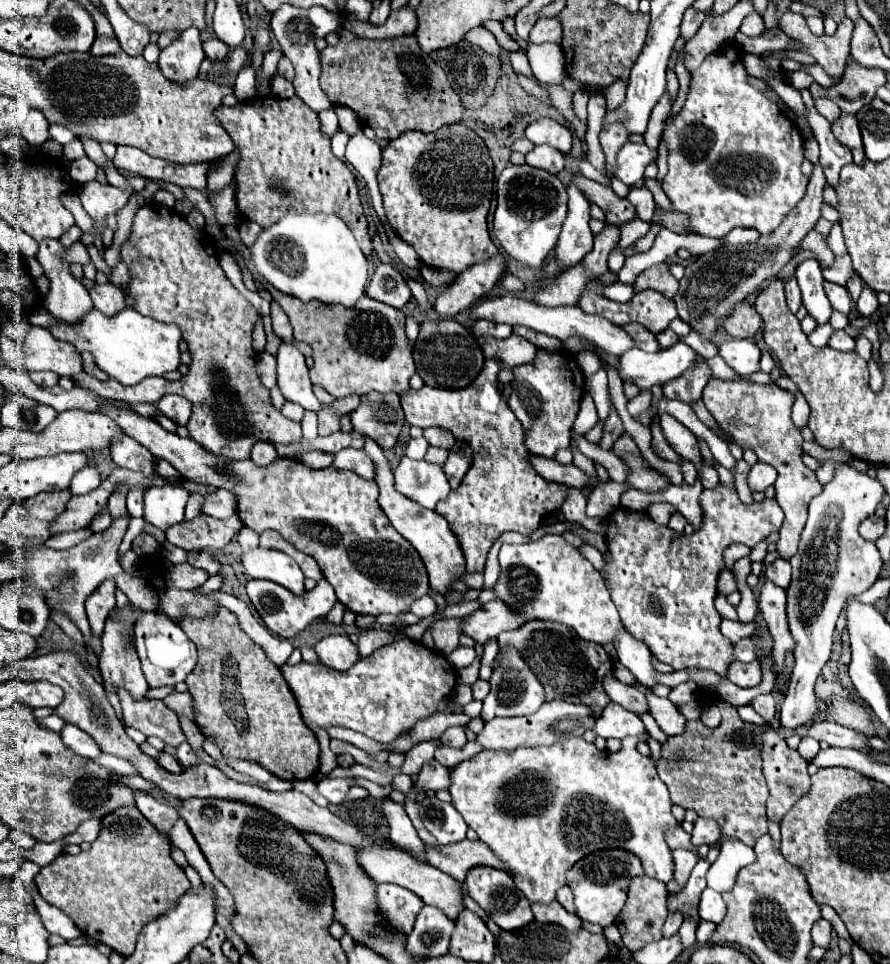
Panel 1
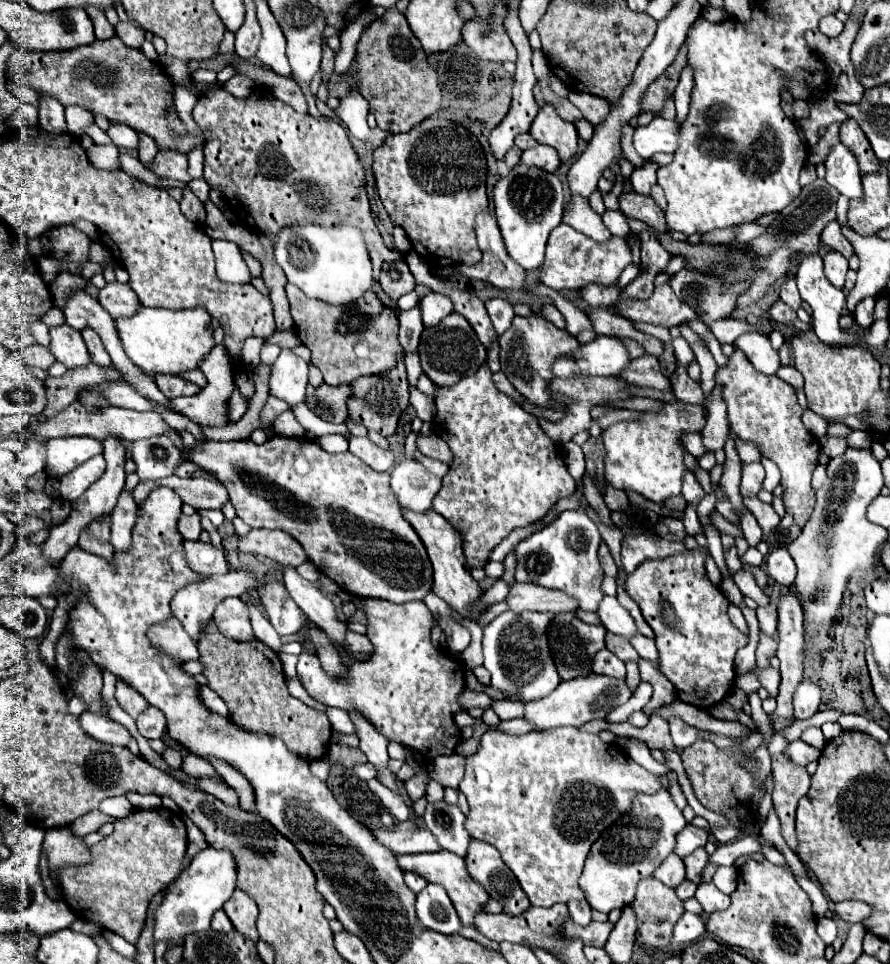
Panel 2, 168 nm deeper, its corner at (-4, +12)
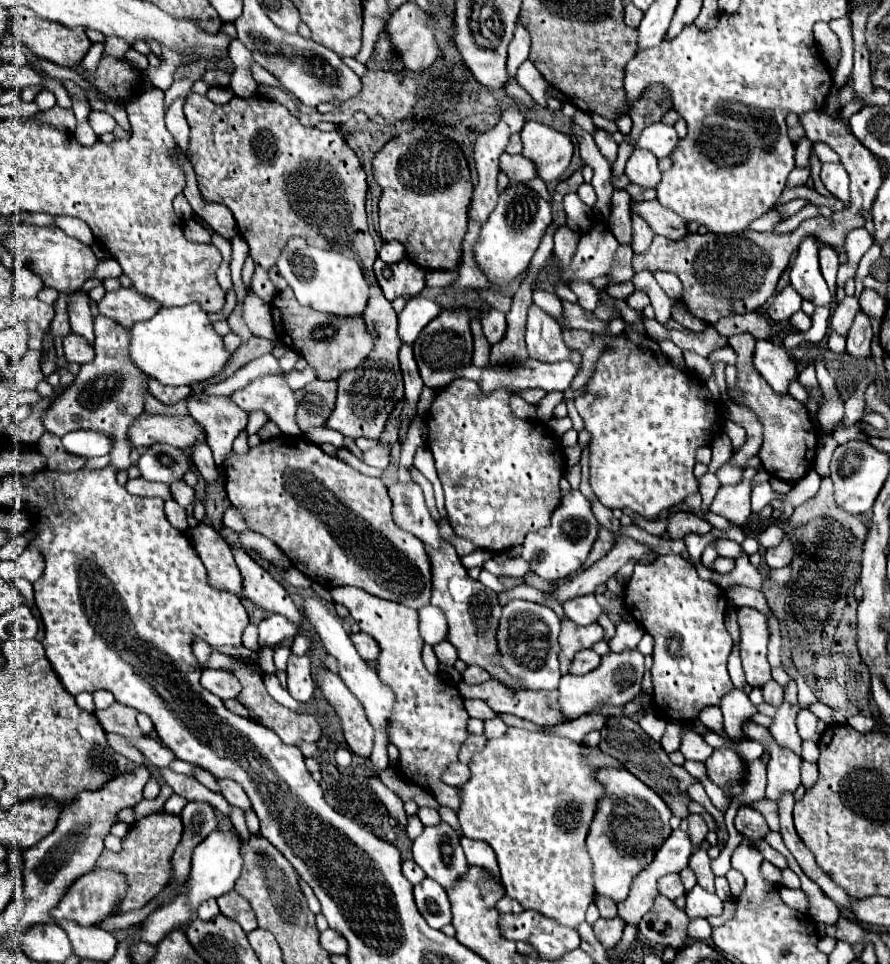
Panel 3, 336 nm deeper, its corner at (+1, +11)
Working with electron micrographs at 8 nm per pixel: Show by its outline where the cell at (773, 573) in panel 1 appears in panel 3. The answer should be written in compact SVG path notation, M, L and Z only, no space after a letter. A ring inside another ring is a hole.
M784 537L784 541L778 545L778 547L772 547L772 549L766 549L766 555L764 555L764 561L770 569L780 569L780 567L786 567L790 565L790 559L794 555L794 545L788 537Z

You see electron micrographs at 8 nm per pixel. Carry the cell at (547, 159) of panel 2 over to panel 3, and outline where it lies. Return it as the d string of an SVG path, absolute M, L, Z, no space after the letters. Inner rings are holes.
M504 153L500 157L500 169L510 177L512 183L516 181L532 181L536 177L536 165L524 155L510 155Z

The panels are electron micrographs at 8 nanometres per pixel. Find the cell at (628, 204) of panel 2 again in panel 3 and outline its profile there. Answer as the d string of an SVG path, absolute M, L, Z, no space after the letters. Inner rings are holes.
M638 201L632 205L632 211L640 215L656 235L662 235L674 241L686 235L686 223L674 211L662 207L658 201Z

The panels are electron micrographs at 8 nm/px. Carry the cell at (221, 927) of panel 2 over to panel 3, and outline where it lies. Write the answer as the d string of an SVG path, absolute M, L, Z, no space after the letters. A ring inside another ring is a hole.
M210 899L210 901L206 901L200 909L198 909L198 917L204 921L212 921L212 917L218 917L220 915L220 909L218 909L218 905L216 905L216 899Z

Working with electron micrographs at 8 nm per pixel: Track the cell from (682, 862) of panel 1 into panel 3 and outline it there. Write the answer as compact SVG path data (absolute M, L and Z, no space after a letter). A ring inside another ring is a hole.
M698 847L698 851L692 853L692 857L690 857L690 869L696 875L698 885L704 887L706 891L714 893L714 873L710 869L710 857L706 855L706 849Z

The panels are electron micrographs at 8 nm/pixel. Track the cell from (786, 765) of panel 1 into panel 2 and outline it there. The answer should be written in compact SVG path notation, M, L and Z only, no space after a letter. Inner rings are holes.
M777 754L771 758L775 788L773 788L773 806L781 820L781 836L785 838L787 846L797 852L799 840L795 836L795 810L797 802L807 794L811 776L805 768L795 768L789 764L787 756Z

